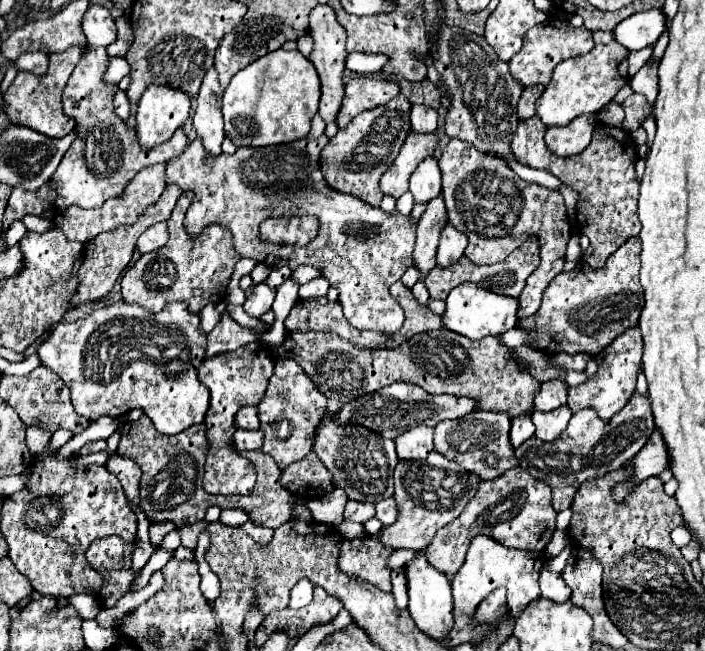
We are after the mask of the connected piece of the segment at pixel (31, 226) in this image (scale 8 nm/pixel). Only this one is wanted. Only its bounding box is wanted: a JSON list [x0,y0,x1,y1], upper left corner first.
[22,214,54,232]

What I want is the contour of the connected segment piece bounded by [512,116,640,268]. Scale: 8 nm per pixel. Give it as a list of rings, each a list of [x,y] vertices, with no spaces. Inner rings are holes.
[[[538,116],[522,120],[512,140],[512,152],[520,164],[530,168],[546,170],[562,180],[564,186],[578,192],[576,204],[576,220],[582,228],[582,234],[590,238],[590,246],[584,252],[582,260],[592,268],[602,268],[612,252],[616,252],[630,236],[638,236],[640,220],[638,220],[638,186],[634,174],[634,164],[638,160],[636,144],[630,142],[628,132],[624,128],[606,126],[602,122],[596,124],[590,146],[578,156],[560,158],[548,152],[544,144],[546,126]]]

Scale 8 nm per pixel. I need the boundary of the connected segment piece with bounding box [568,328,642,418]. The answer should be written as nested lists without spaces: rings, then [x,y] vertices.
[[[638,328],[626,330],[608,348],[596,354],[594,360],[598,362],[598,374],[590,382],[570,388],[568,406],[572,408],[572,412],[578,412],[580,408],[594,408],[598,416],[612,418],[616,412],[620,412],[626,406],[626,402],[636,390],[636,376],[642,360],[642,334],[638,332]]]

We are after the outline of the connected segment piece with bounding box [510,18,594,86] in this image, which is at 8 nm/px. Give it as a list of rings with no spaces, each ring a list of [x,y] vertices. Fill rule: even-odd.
[[[548,18],[546,24],[538,24],[526,32],[522,50],[514,54],[510,60],[510,72],[522,86],[534,86],[534,84],[546,86],[558,62],[572,58],[572,56],[582,56],[590,52],[592,48],[594,48],[594,40],[592,40],[590,30],[586,30],[584,26],[574,28],[570,22],[564,22],[558,18]]]

